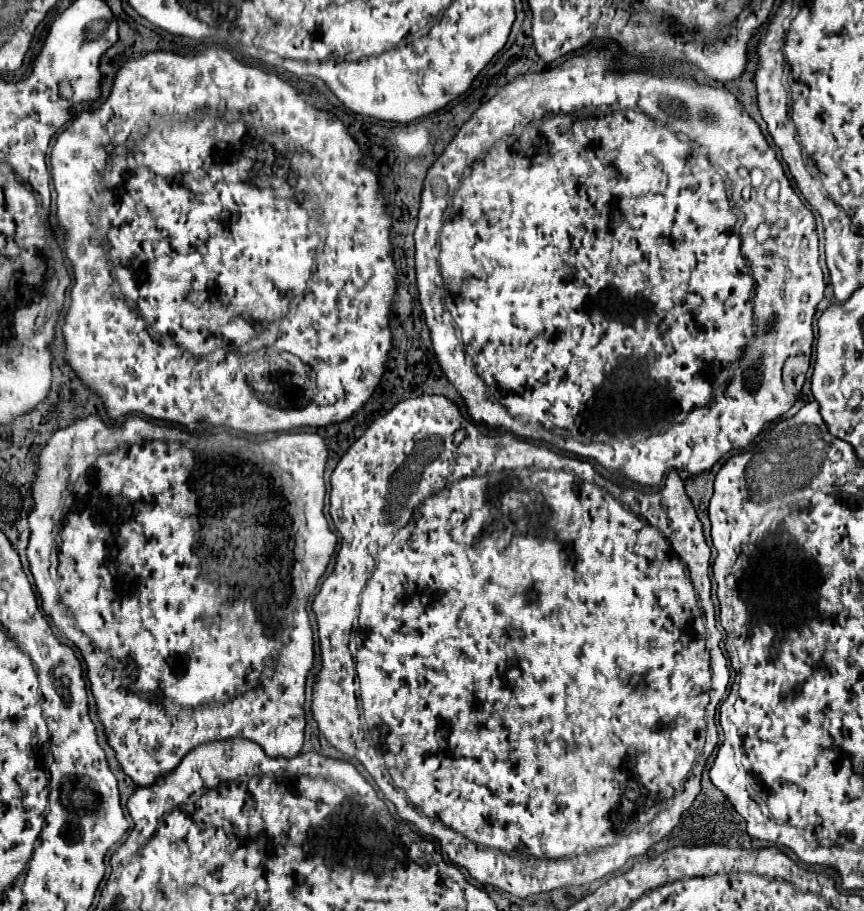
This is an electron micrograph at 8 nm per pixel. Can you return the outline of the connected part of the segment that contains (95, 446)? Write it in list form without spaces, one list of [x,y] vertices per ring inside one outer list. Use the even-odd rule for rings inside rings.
[[[88,416],[84,420],[76,420],[70,426],[58,430],[50,438],[50,442],[44,446],[44,452],[40,452],[38,472],[36,472],[36,480],[32,484],[32,496],[34,496],[36,504],[28,516],[28,524],[32,530],[30,542],[26,548],[26,556],[30,560],[30,572],[34,576],[43,611],[48,616],[52,616],[52,620],[58,624],[60,632],[76,644],[76,648],[82,652],[82,656],[88,664],[86,676],[92,682],[92,694],[98,702],[98,716],[108,734],[108,744],[114,748],[120,766],[136,782],[136,786],[154,784],[154,780],[158,776],[172,772],[190,750],[194,750],[196,746],[210,742],[210,740],[246,738],[246,740],[260,744],[268,756],[282,756],[282,758],[294,758],[302,748],[304,724],[306,724],[304,706],[302,706],[304,704],[304,688],[306,688],[308,670],[312,668],[312,660],[314,660],[312,628],[306,611],[307,600],[313,594],[318,580],[324,574],[332,552],[336,548],[336,536],[330,532],[328,522],[322,514],[324,490],[316,490],[316,478],[308,478],[308,472],[312,472],[310,458],[328,458],[328,450],[324,446],[324,440],[318,434],[306,434],[306,432],[280,434],[274,440],[266,442],[266,446],[272,452],[272,460],[276,460],[276,464],[284,470],[280,470],[276,464],[268,464],[262,458],[256,444],[252,444],[246,438],[232,436],[228,432],[188,434],[186,430],[180,430],[174,426],[152,424],[138,416],[128,418],[124,426],[110,428],[98,416]],[[286,472],[294,478],[296,496],[306,506],[308,534],[306,534],[304,548],[302,548],[302,534],[300,534],[304,528],[304,520],[300,520],[290,506],[292,478]],[[106,510],[124,510],[120,514],[134,514],[128,510],[138,510],[136,514],[140,514],[140,518],[128,518],[122,522],[122,526],[106,526]],[[288,634],[290,634],[290,640],[280,650],[282,640]],[[270,664],[274,670],[272,676],[260,676],[268,670]]]

